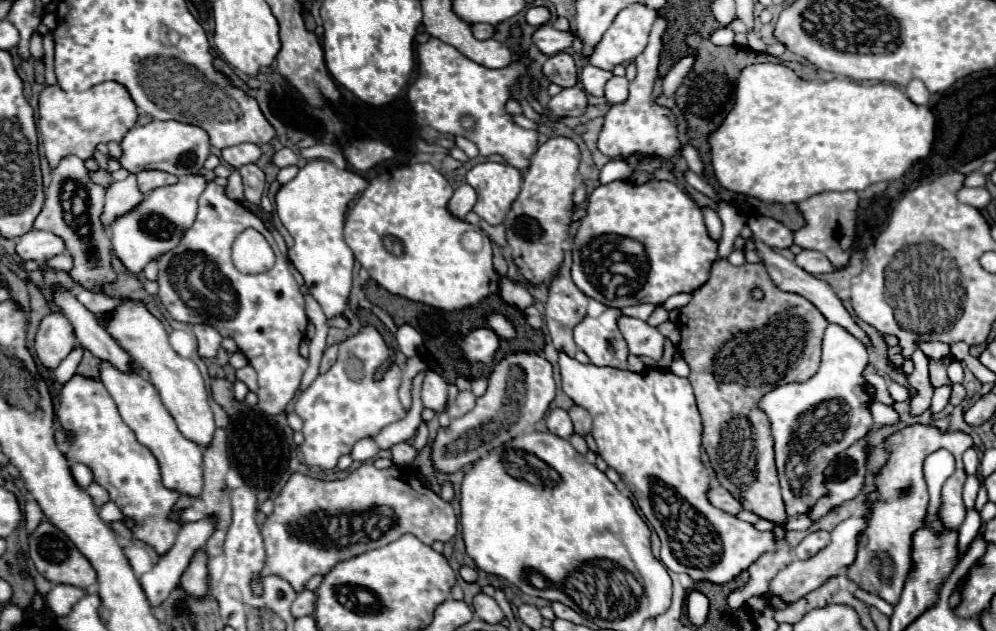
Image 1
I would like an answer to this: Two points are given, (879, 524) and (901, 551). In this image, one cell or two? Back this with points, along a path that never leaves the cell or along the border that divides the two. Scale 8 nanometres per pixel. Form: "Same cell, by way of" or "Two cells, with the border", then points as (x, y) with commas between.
Same cell, by way of (901, 550)

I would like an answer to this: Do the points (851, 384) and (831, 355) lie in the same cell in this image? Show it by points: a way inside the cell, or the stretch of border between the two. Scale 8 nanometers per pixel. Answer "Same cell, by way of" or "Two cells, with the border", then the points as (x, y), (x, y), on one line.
Same cell, by way of (835, 371)

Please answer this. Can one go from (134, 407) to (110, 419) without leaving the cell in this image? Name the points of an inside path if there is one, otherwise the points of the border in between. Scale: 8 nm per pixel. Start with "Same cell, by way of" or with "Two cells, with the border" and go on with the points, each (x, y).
Two cells, with the border (100, 379), (106, 390), (110, 393), (110, 396), (114, 399), (122, 420), (134, 432), (138, 442), (149, 448), (156, 458)

